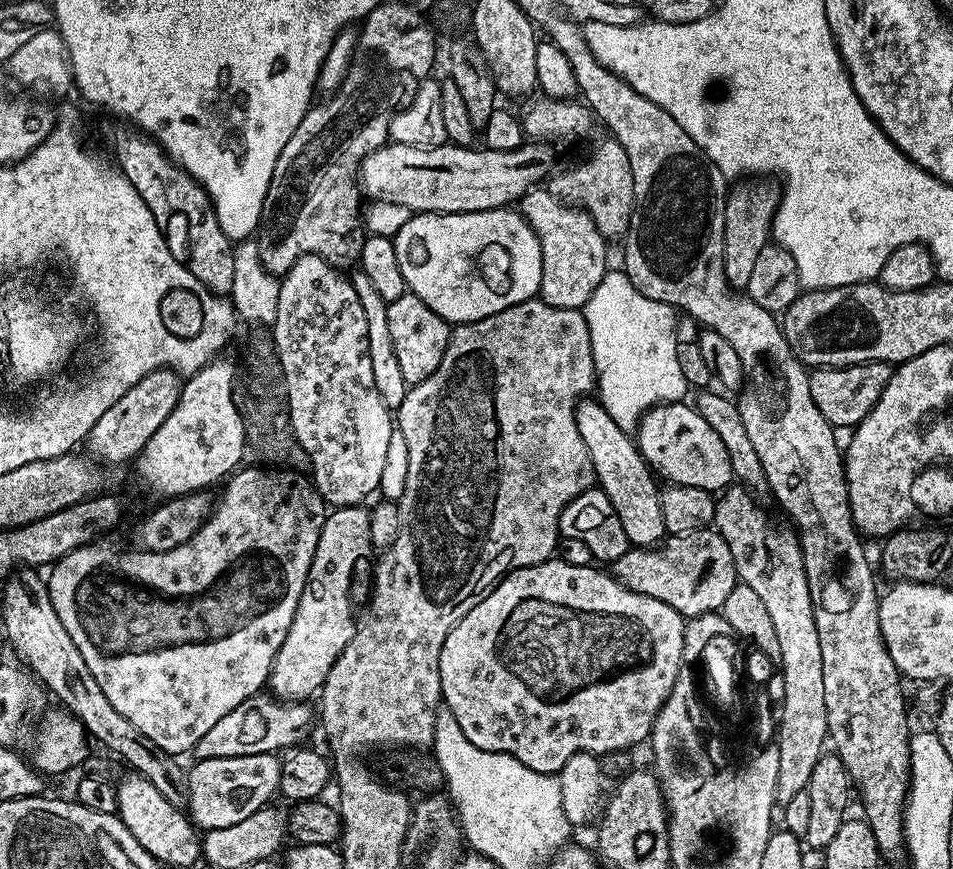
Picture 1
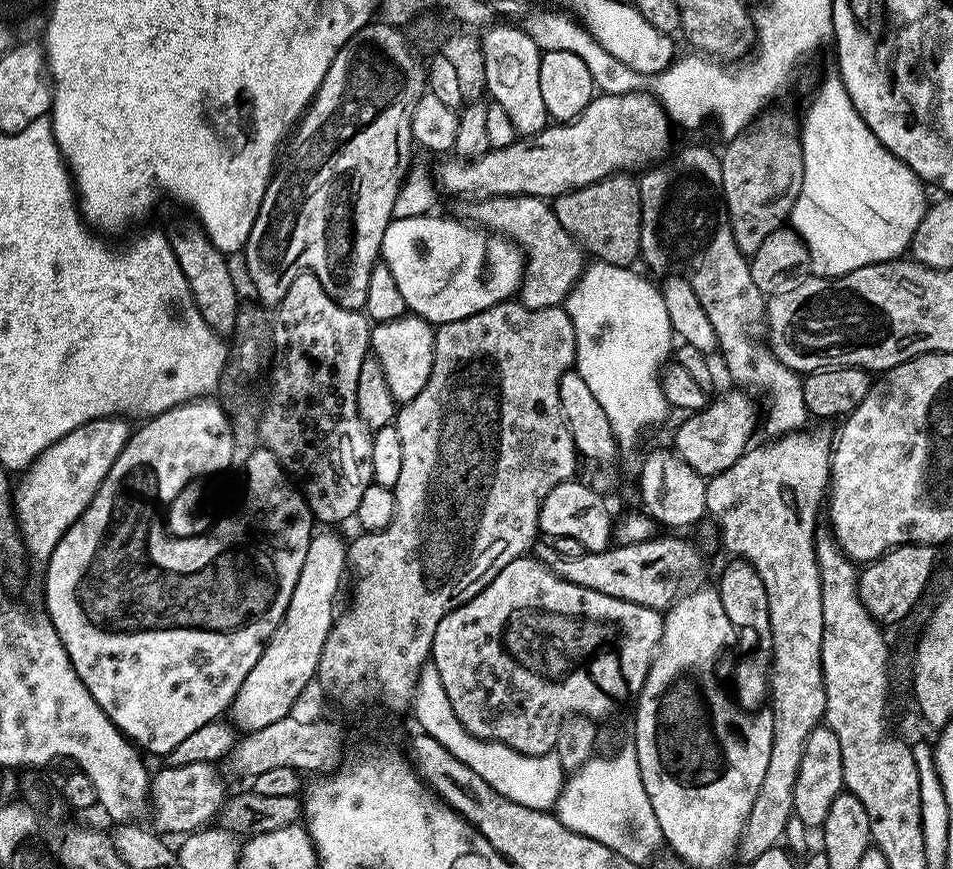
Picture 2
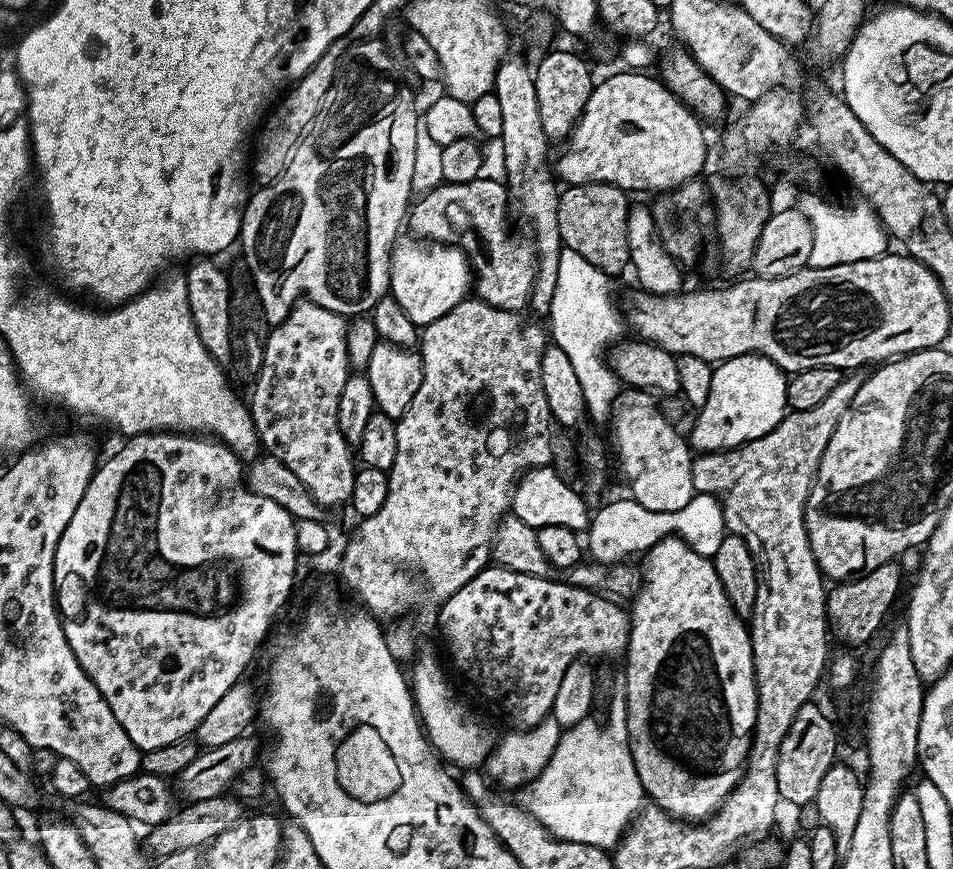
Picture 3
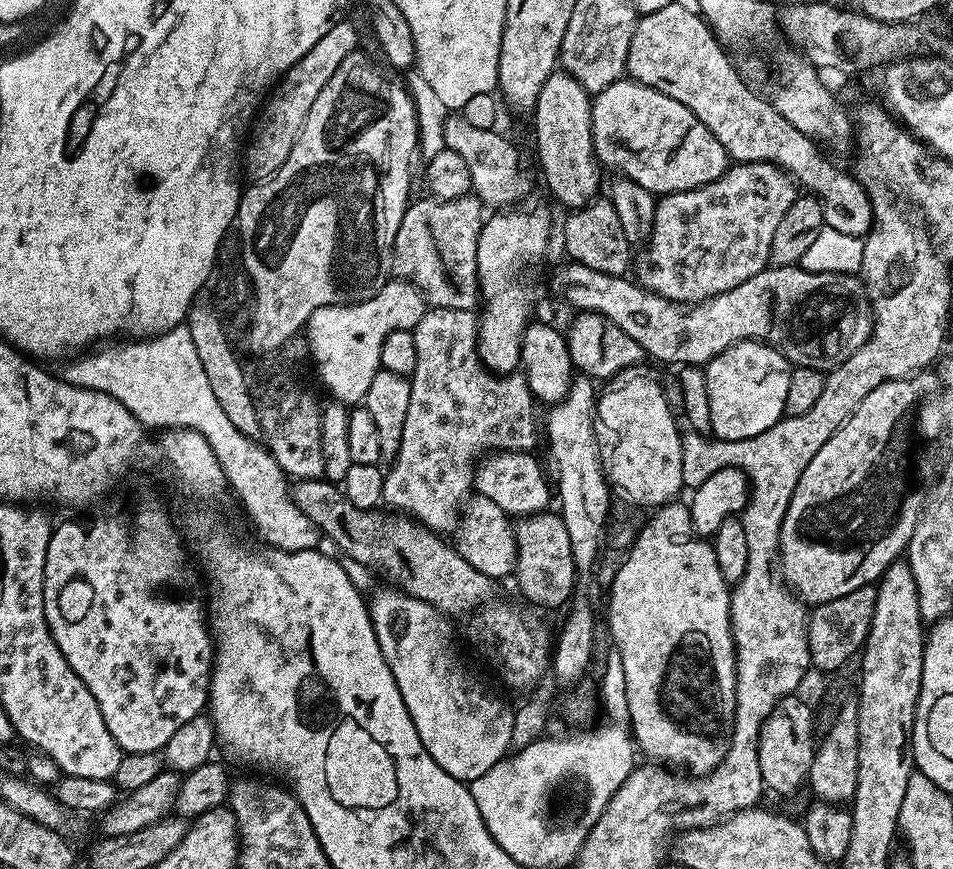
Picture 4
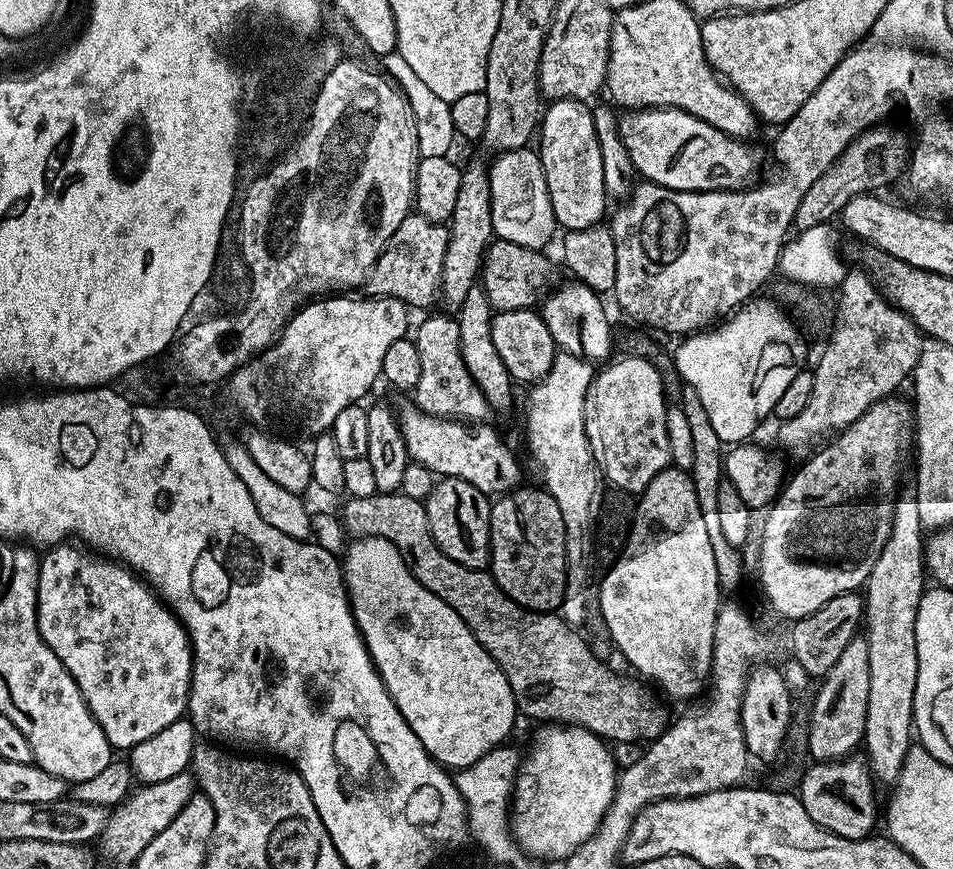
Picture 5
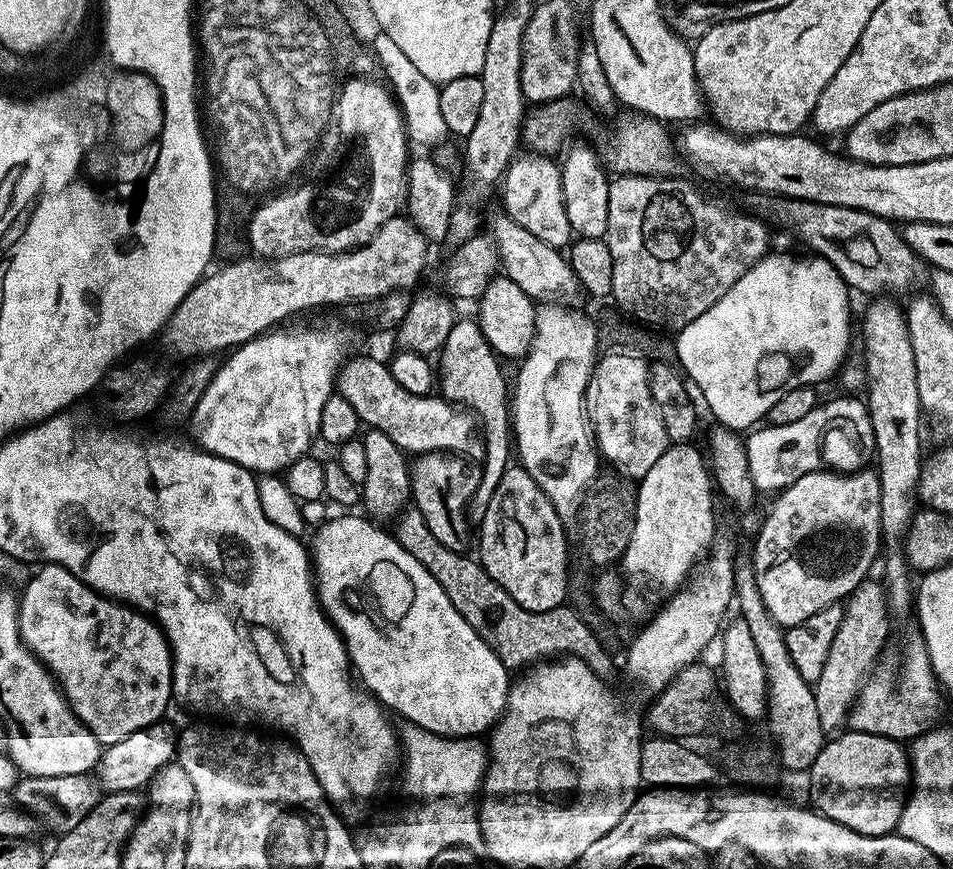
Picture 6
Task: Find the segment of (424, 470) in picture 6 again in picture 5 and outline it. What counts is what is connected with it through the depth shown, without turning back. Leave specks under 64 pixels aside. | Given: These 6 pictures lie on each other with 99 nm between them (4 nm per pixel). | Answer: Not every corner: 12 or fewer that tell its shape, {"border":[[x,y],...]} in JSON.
{"border":[[437,479],[424,500],[430,534],[454,562],[489,567],[487,492]]}

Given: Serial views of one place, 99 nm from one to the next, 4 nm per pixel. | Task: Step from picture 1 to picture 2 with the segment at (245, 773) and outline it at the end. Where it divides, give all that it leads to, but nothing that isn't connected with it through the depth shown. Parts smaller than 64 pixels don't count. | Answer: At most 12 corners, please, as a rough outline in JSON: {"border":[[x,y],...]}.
{"border":[[216,764],[151,777],[161,833],[199,832],[226,803]]}

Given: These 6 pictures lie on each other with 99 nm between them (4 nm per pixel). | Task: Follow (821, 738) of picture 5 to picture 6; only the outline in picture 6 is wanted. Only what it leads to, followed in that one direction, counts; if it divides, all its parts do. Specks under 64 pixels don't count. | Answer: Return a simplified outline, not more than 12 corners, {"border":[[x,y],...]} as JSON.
{"border":[[862,581],[813,687],[824,733],[845,727],[888,640],[888,590]]}

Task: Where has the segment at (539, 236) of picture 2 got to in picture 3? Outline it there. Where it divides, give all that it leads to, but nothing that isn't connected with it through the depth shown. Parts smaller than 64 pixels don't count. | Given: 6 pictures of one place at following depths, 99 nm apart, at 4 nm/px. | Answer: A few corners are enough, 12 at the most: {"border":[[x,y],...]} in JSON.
{"border":[[496,180],[440,183],[411,205],[407,227],[462,245],[474,292],[519,313],[536,249],[504,225]]}

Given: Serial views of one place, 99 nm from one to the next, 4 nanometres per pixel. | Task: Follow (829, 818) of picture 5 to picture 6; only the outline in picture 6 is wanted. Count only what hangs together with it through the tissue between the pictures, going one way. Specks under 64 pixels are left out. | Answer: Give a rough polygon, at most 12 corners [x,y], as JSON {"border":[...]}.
{"border":[[844,730],[806,772],[811,807],[895,833],[912,784],[901,741]]}

